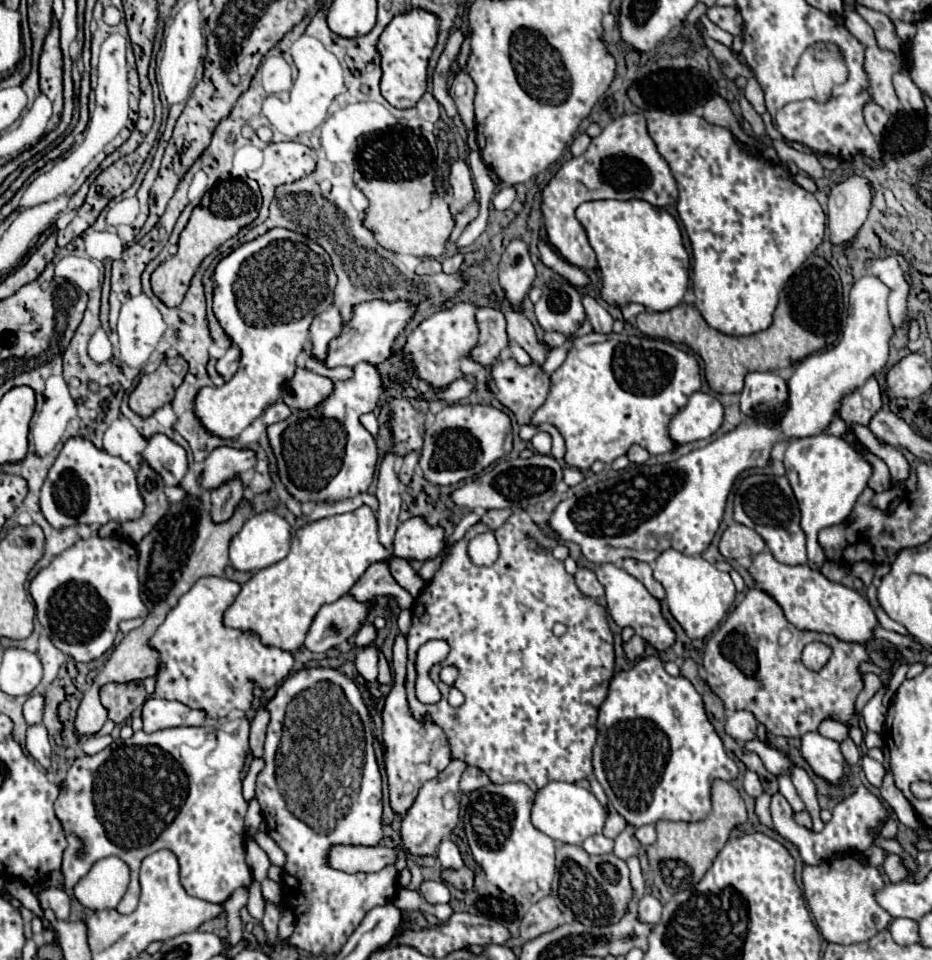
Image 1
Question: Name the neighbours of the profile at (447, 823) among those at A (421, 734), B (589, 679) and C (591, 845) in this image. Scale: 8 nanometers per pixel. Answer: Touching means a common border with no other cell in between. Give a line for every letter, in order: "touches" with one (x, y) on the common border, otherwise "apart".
A: touches (424, 783)
B: touches (460, 760)
C: apart

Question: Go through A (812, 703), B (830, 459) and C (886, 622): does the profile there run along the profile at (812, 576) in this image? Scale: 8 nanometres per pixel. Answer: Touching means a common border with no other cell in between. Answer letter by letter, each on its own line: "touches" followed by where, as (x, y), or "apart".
A: touches (801, 628)
B: touches (812, 568)
C: touches (875, 615)

